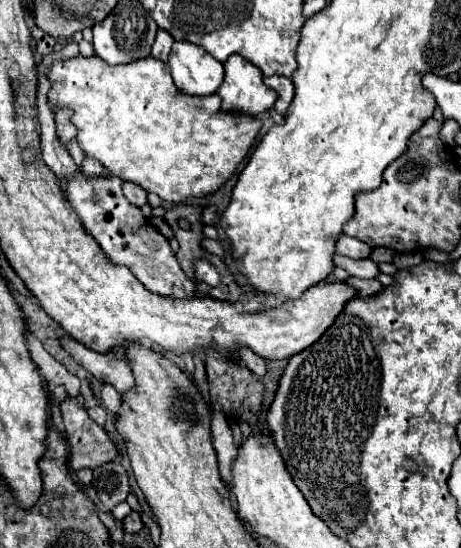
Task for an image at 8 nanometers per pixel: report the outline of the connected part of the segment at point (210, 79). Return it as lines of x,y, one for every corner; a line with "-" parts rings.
175,41
169,53
171,77
187,95
211,95
223,81
223,65
199,45

